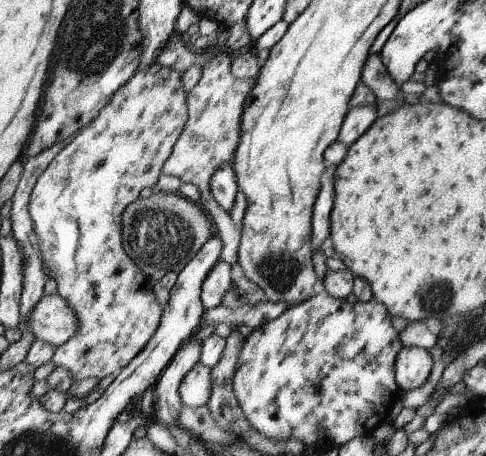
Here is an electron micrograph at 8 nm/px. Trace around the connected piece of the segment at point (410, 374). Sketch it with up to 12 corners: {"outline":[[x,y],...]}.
{"outline":[[405,347],[396,379],[403,392],[427,382],[433,358],[423,347]]}

